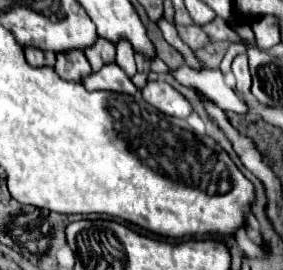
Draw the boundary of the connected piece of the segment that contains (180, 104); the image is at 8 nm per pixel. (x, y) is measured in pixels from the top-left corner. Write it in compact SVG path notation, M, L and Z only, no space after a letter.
M156 80L156 82L148 82L142 88L142 96L144 100L154 106L156 110L160 110L166 116L174 116L174 118L188 118L188 114L193 112L190 104L186 102L186 98L182 98L168 82L164 80Z

